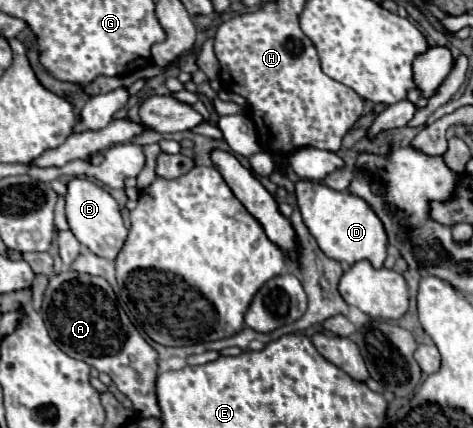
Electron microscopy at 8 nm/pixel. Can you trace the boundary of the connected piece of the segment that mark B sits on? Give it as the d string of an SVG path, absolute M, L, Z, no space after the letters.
M72 179L68 183L68 193L66 193L66 217L70 231L74 237L88 247L94 255L104 257L108 261L114 261L124 247L124 241L128 237L128 229L124 225L124 219L120 215L118 203L110 197L108 191L100 189L96 183L90 179Z

